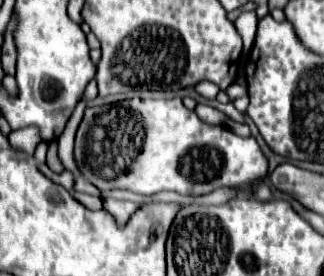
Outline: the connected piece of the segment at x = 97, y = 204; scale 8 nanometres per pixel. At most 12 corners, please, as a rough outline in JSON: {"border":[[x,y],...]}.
{"border":[[75,192],[74,197],[90,210],[103,208],[100,197]]}

